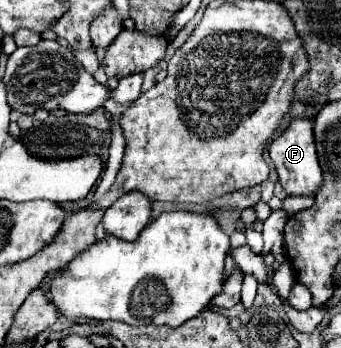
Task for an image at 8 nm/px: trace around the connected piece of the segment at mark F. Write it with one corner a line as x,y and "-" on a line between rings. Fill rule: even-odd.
294,118
288,128
272,140
268,146
268,154
276,166
278,180
284,186
284,192
288,196
298,194
314,194
320,188
322,182
322,170
318,166
316,156
316,144
314,144
314,122
310,118

